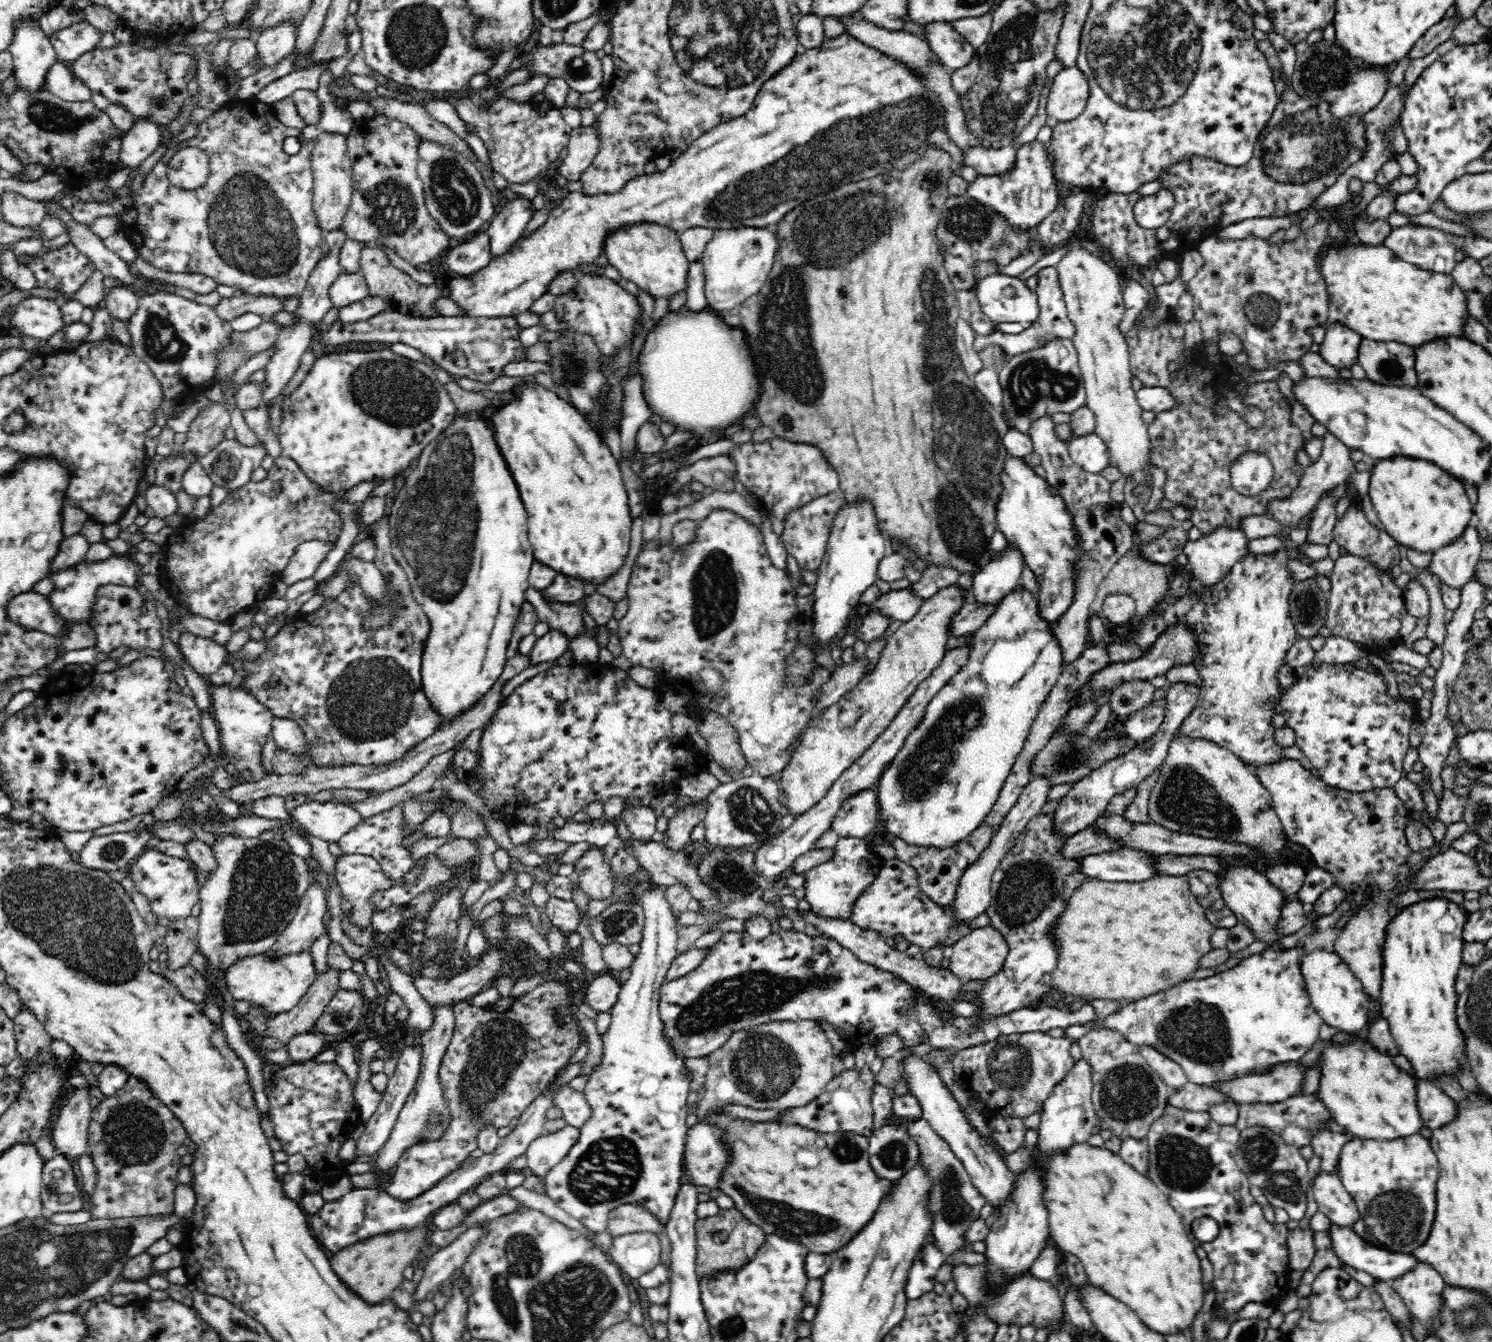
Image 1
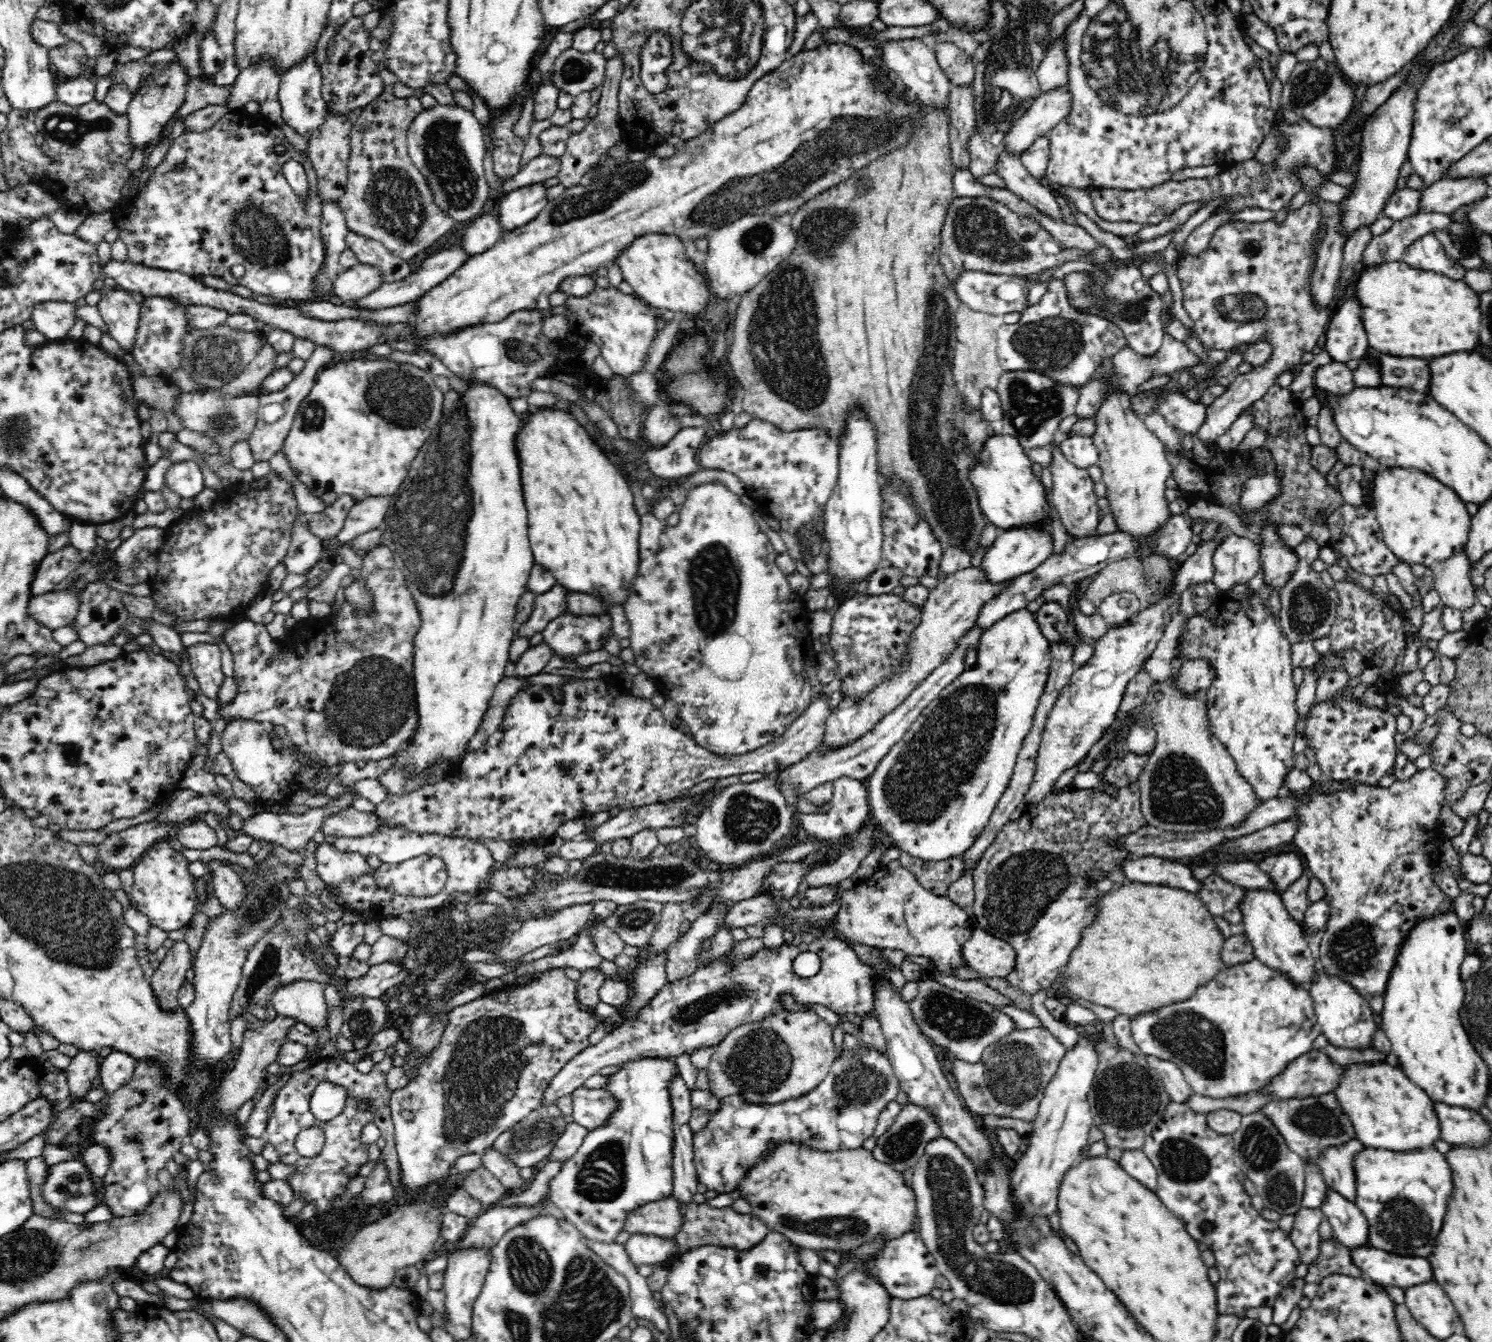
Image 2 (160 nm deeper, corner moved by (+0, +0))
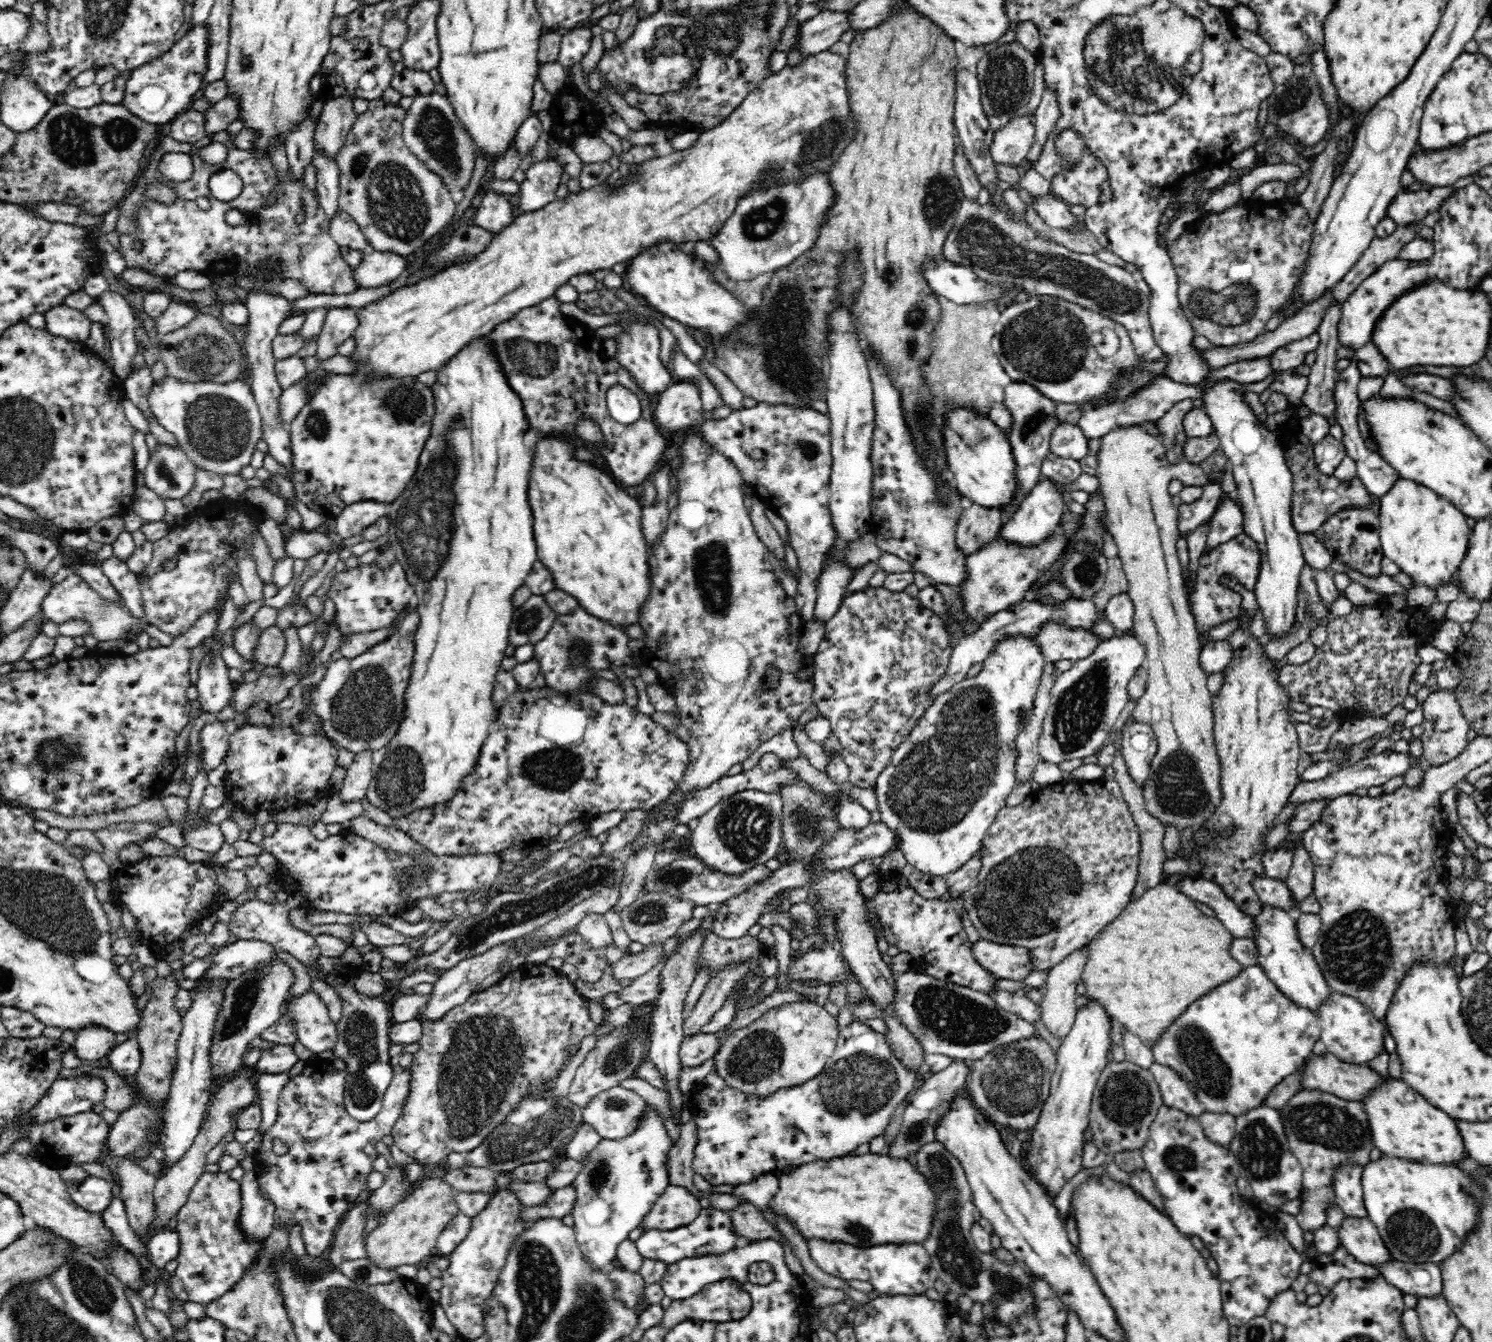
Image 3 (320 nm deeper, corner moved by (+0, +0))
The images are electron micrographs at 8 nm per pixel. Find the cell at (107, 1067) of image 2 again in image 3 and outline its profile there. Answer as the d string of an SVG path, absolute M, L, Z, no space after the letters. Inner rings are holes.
M132 1038L120 1044L116 1044L107 1054L105 1062L109 1064L108 1067L120 1078L131 1078L140 1066L138 1041Z

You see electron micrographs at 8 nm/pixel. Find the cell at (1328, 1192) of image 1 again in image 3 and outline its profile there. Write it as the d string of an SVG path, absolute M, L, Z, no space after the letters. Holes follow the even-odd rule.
M1346 1215L1336 1232L1341 1246L1355 1256L1356 1260L1376 1266L1390 1259L1377 1226L1367 1216L1362 1218Z

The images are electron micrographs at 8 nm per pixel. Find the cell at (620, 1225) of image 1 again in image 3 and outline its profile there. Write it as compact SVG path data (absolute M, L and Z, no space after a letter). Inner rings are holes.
M670 1185L641 1218L642 1230L676 1230L696 1220L701 1211L699 1199L683 1186Z

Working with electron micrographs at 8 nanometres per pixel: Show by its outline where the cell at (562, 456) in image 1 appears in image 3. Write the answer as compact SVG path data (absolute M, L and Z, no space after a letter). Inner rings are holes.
M546 434L540 436L538 442L534 444L534 454L532 454L532 464L530 464L530 480L528 480L528 504L532 509L533 535L537 547L538 561L544 563L546 568L553 576L556 588L562 589L564 592L571 594L578 599L580 608L584 607L588 613L610 621L612 625L625 629L626 626L637 624L637 612L649 591L649 577L648 577L648 554L646 554L647 541L642 530L641 517L643 506L630 496L628 492L624 492L620 488L619 482L613 476L610 476L604 468L591 464L590 460L578 460L576 456L578 452L578 444L571 436L563 436L563 434Z

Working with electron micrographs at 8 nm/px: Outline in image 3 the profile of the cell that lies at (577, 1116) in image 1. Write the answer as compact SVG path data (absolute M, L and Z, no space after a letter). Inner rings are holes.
M614 1086L593 1096L581 1108L581 1122L589 1124L601 1138L617 1139L638 1123L645 1100L626 1088Z

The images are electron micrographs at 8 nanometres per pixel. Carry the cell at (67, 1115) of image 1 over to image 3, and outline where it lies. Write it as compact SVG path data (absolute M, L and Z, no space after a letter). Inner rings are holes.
M85 1029L77 1034L72 1051L75 1058L87 1064L105 1061L107 1054L116 1046L116 1035L104 1029Z

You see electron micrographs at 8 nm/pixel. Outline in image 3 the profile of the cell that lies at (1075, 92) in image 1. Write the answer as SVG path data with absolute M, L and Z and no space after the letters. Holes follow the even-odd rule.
M1034 113L1004 121L990 146L992 159L995 163L1020 164L1029 153L1035 134Z

